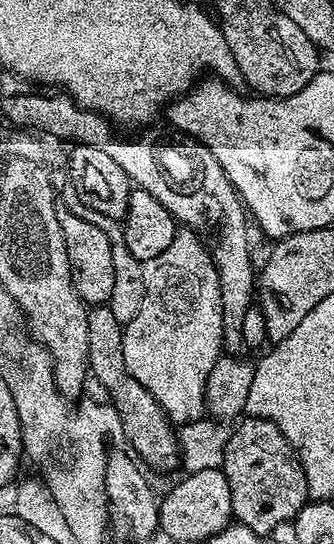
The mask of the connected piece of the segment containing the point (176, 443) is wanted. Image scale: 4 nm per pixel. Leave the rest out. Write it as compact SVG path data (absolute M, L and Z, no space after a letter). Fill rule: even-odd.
M107 305L89 306L86 329L90 336L88 370L91 378L93 380L96 378L104 386L111 406L120 414L122 433L132 442L131 450L139 457L145 468L153 467L156 471L172 471L175 467L179 468L180 440L177 428L162 409L162 405L158 405L153 395L126 369L126 361L122 357L124 327L118 321L118 317L110 313Z

